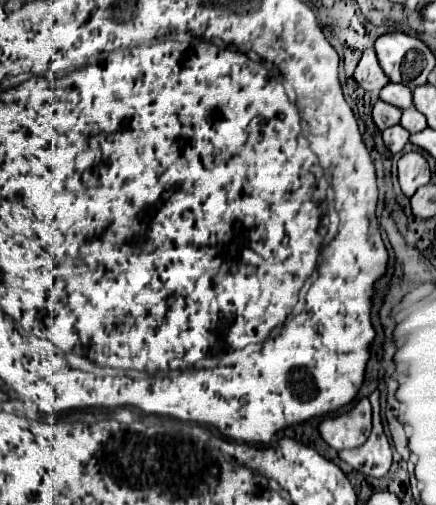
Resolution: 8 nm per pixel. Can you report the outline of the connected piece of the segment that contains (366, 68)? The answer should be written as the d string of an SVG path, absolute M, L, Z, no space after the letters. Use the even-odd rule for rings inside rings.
M374 48L364 50L364 54L362 54L362 58L354 70L354 80L368 92L378 92L390 82L378 64Z

